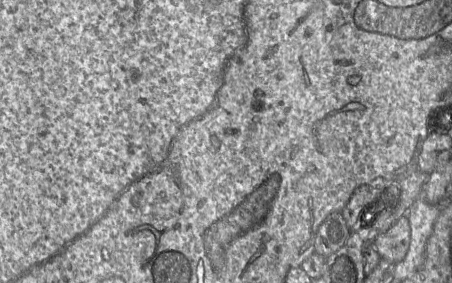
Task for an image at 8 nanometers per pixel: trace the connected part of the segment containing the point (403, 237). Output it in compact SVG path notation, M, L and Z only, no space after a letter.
M403 215L388 230L376 237L374 245L381 258L397 264L407 254L410 237L409 219L407 215Z

